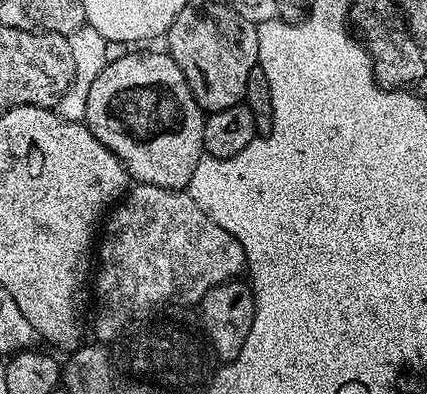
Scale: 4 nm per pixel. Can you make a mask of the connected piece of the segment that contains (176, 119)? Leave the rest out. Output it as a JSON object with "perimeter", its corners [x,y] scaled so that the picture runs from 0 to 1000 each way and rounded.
{"perimeter":[[[300,132],[286,150],[248,157],[241,183],[222,193],[213,234],[204,234],[204,284],[197,312],[208,332],[302,434],[304,454],[342,462],[372,477],[419,482],[440,475],[457,416],[480,391],[475,325],[482,292],[457,254],[429,183],[393,135],[316,137]]]}

